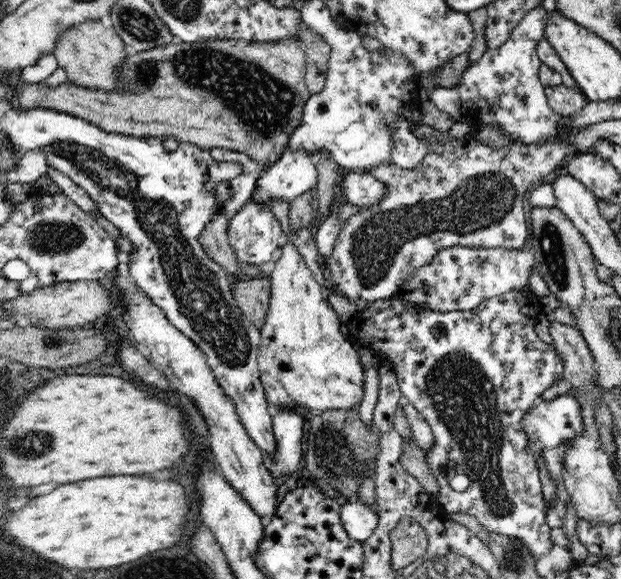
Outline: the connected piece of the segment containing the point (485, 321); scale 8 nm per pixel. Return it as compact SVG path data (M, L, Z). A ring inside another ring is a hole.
M519 289L509 291L500 296L484 299L469 311L450 311L447 313L437 312L435 310L417 310L411 304L405 304L401 298L387 298L372 301L367 304L363 311L356 311L355 314L346 321L349 325L349 333L355 339L355 343L361 347L368 347L377 357L386 357L391 368L396 375L402 402L411 403L420 413L420 417L430 425L434 435L434 446L424 451L427 465L430 465L431 473L439 484L439 493L437 495L438 503L447 511L450 516L452 513L464 513L475 516L479 524L490 533L501 534L511 537L513 540L523 542L525 547L531 552L531 556L537 561L551 552L554 544L550 539L550 528L545 519L545 500L541 490L541 477L539 477L539 468L537 468L536 457L528 449L527 434L522 426L524 413L539 399L541 393L553 385L555 379L563 378L564 367L560 355L551 344L542 342L535 331L538 324L539 309L535 303L535 298L531 297L527 291ZM456 473L465 473L469 478L469 486L465 491L455 491L451 488L449 481L451 476Z

